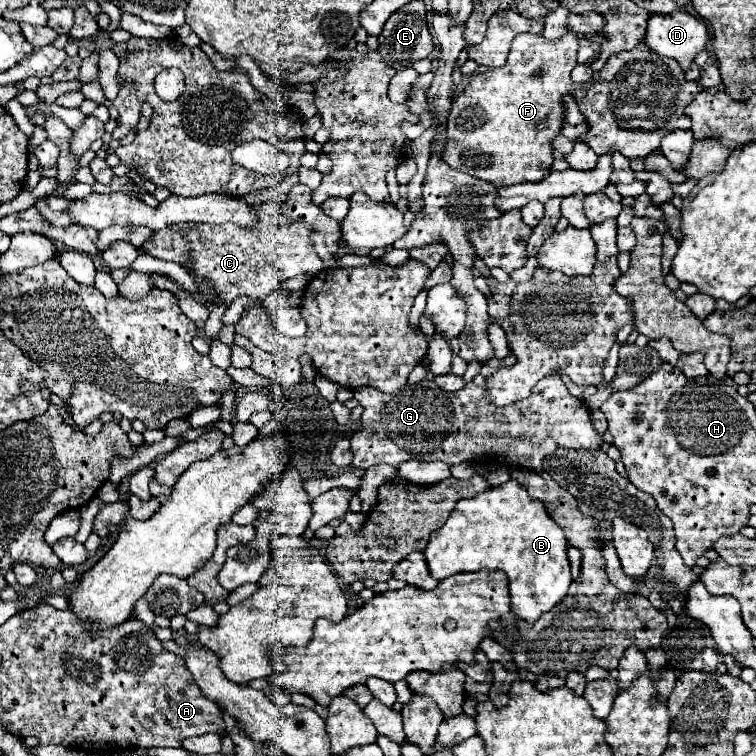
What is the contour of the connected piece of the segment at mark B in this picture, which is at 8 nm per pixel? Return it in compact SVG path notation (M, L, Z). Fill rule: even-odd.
M510 479L502 487L460 499L448 521L432 533L424 557L434 579L444 579L458 571L504 571L510 581L512 611L518 619L534 623L568 593L572 575L566 551L564 529L550 517L544 503L530 499L526 489L516 479Z

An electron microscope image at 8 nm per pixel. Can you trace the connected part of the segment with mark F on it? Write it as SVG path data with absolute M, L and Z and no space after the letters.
M572 31L556 41L548 41L546 37L532 33L516 35L506 65L474 75L466 89L452 101L448 121L456 121L456 141L446 143L446 151L440 159L452 169L466 171L498 187L542 181L546 177L546 169L550 169L554 161L552 139L562 133L564 125L562 97L574 93L576 89L576 83L570 79L570 71L576 67L576 51L578 35Z

